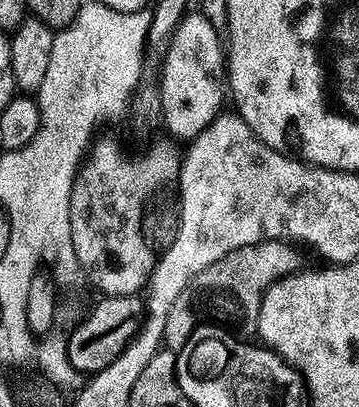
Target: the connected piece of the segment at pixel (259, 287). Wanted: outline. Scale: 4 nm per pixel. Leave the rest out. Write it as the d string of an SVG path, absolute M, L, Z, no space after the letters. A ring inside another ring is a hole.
M265 239L258 244L248 244L236 248L229 255L206 267L192 281L192 288L184 289L174 307L167 316L164 332L165 346L179 351L200 323L198 318L197 287L224 287L224 319L225 324L236 323L244 328L245 336L250 337L257 332L257 317L260 314L261 299L264 291L274 282L297 272L295 246L282 239Z

